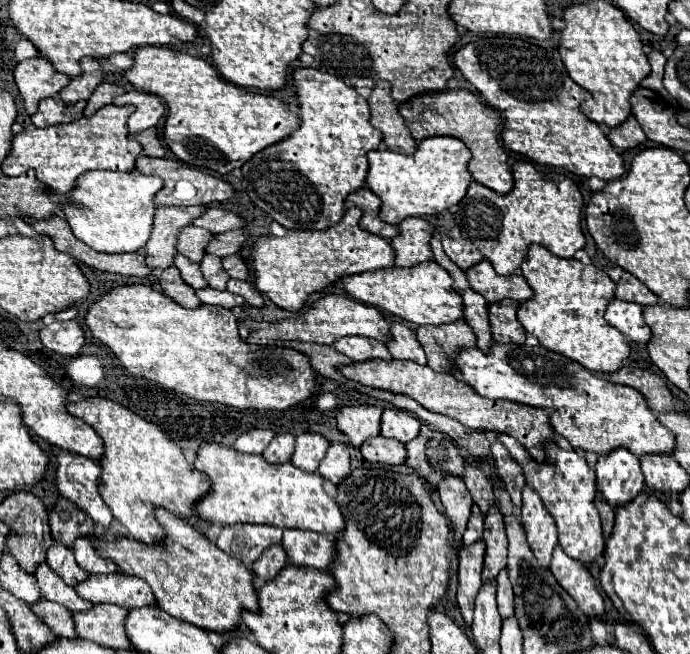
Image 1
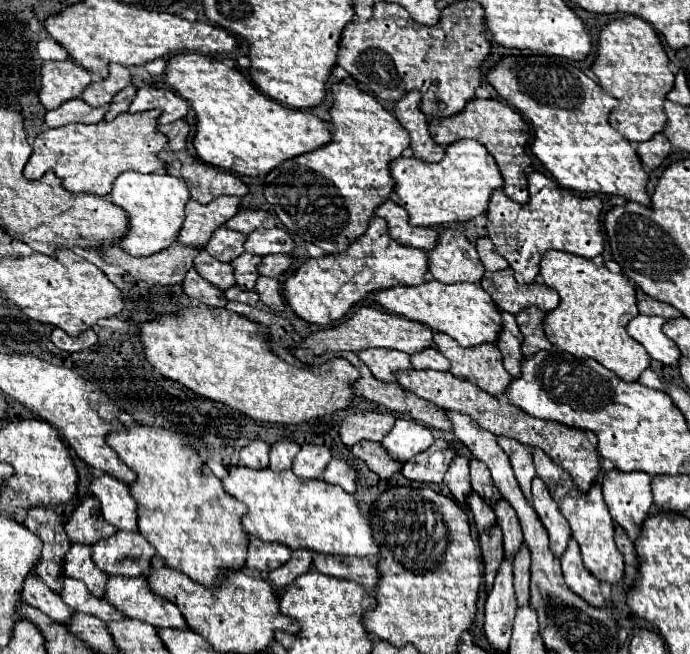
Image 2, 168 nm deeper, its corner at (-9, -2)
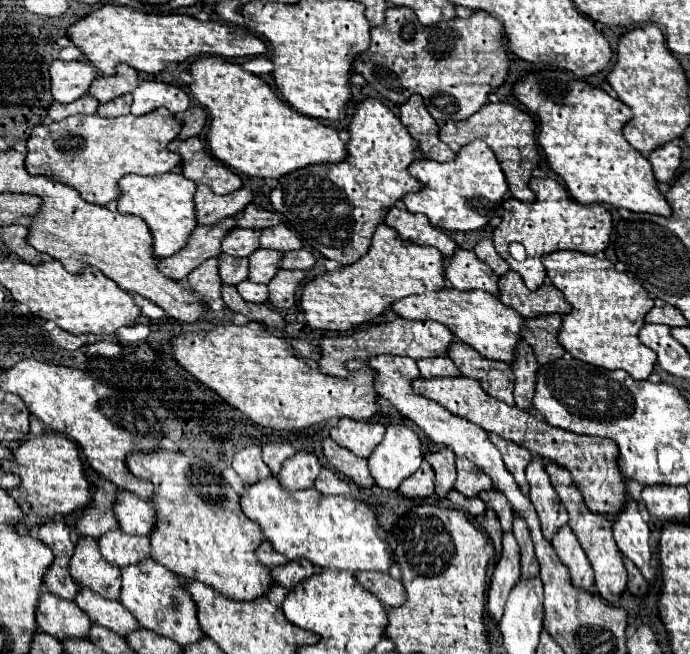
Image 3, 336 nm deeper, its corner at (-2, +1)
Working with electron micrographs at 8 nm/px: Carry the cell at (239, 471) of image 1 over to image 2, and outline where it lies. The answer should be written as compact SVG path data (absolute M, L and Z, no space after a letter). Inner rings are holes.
M244 466L228 468L228 478L222 482L230 496L248 506L248 514L242 518L242 524L254 538L278 542L290 550L304 548L330 556L372 558L380 554L372 528L362 516L354 496L338 486L330 486L324 480L296 478L292 470L246 470Z

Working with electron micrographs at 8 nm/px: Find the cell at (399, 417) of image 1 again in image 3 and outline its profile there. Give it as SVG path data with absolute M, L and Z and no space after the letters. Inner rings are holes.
M391 423L383 441L369 457L369 471L383 489L397 489L405 477L417 471L423 461L417 433L405 425Z

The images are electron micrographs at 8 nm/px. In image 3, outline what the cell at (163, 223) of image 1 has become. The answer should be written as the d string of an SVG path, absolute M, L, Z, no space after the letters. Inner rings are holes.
M197 185L195 191L195 215L199 225L213 225L221 219L235 217L241 213L253 199L251 189L241 187L229 195L215 195L205 185Z

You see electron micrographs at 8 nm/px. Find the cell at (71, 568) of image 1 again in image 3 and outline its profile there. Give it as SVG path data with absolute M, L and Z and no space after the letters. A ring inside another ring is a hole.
M81 537L75 545L69 571L75 583L87 587L105 599L119 599L121 569L103 561L97 539Z

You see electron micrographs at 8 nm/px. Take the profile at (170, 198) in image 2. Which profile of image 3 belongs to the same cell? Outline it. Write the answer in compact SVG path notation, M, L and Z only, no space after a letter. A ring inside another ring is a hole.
M169 171L163 175L151 175L151 177L141 177L141 175L125 175L119 181L119 199L117 199L117 209L121 213L131 213L141 217L153 235L153 251L157 257L169 257L175 251L179 251L189 233L197 227L195 221L195 205L193 205L193 193L195 193L195 183L185 179L177 171Z

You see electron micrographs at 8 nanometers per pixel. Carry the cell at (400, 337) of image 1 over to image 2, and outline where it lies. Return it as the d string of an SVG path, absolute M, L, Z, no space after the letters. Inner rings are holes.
M434 348L426 350L424 354L412 354L412 366L416 370L440 370L440 372L450 370L450 362Z

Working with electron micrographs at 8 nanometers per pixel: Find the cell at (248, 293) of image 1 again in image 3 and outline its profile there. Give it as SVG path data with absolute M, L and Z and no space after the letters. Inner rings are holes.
M281 269L275 279L267 285L269 289L269 303L277 309L289 309L295 301L295 291L301 279L305 277L303 271L285 271Z

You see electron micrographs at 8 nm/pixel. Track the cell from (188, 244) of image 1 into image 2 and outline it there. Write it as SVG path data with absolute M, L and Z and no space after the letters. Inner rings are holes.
M220 226L212 234L210 242L206 244L206 252L210 252L220 262L232 262L234 258L244 254L244 242L246 240L248 240L246 234L236 232L236 230L228 230L226 226Z

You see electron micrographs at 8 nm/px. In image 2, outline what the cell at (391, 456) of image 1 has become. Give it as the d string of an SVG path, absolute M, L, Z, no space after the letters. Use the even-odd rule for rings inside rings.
M358 442L350 448L350 452L354 458L362 460L382 480L390 480L402 468L398 466L398 462L390 462L390 456L382 448L382 444L376 444L376 442Z

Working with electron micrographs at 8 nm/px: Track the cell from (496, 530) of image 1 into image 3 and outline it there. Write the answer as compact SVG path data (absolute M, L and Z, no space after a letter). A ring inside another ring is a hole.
M489 489L489 491L481 491L479 497L487 503L487 507L491 507L491 509L497 513L499 523L501 523L501 527L503 527L503 533L511 531L513 509L511 509L509 501L505 499L505 495L501 495L497 489Z

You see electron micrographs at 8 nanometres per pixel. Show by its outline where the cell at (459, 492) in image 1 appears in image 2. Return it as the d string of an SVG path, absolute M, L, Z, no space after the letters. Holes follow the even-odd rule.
M454 456L450 462L450 468L444 476L444 484L452 492L454 498L458 498L464 504L466 494L472 492L470 478L468 478L468 458L466 456Z

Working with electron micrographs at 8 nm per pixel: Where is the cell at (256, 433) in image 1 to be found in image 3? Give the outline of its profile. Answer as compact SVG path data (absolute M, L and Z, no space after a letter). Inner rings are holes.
M247 445L233 457L233 469L245 483L255 483L259 479L265 479L271 475L269 467L261 459L261 447L259 445Z

